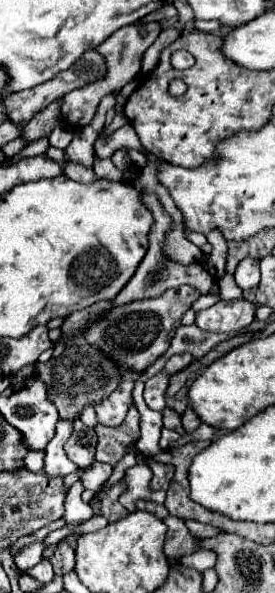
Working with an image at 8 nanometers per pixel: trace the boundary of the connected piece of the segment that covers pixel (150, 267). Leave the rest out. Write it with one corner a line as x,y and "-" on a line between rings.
142,194
140,198
142,198
142,202
146,204
146,208
148,208
148,210
152,212
152,216
154,216
154,224
152,224
152,228
150,228
150,232
148,232
148,242
150,242
150,246
148,246
148,252
146,252
144,260
140,262
136,274
130,278
130,282
124,286
124,290
114,298
114,306
118,306
118,304
128,304
128,302
142,300
142,298
156,298
156,296
160,296
162,292
166,292
168,288
180,288
180,286
184,286
184,284
188,284
188,286
192,286
192,288
198,288
202,294
208,294
208,290
210,290
212,284
214,284
212,274
188,274
188,270
186,270
182,264
174,264
174,262
170,262
170,260
166,260
166,258
162,256
162,240
164,240
166,226
168,226
166,212
164,212
162,204
158,202
156,194

